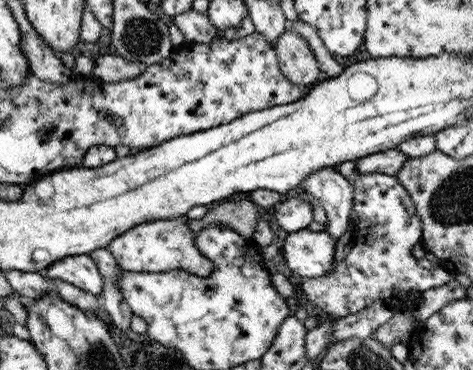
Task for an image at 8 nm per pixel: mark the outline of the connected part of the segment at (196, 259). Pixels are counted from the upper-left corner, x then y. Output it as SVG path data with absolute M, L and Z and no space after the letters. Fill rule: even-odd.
M182 215L169 220L151 220L137 224L121 236L112 238L106 247L115 257L119 267L127 272L156 273L179 268L195 276L207 277L212 265L193 246L193 233L195 231L189 229L188 219Z

